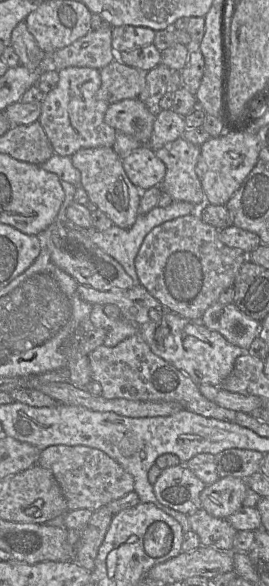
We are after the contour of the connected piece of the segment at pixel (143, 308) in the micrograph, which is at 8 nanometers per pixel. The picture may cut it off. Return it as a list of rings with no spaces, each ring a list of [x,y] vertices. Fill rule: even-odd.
[[[79,284],[78,294],[81,299],[92,305],[116,305],[122,317],[136,326],[145,324],[151,319],[159,324],[161,313],[166,311],[162,304],[141,284],[136,284],[124,291],[100,291]]]

